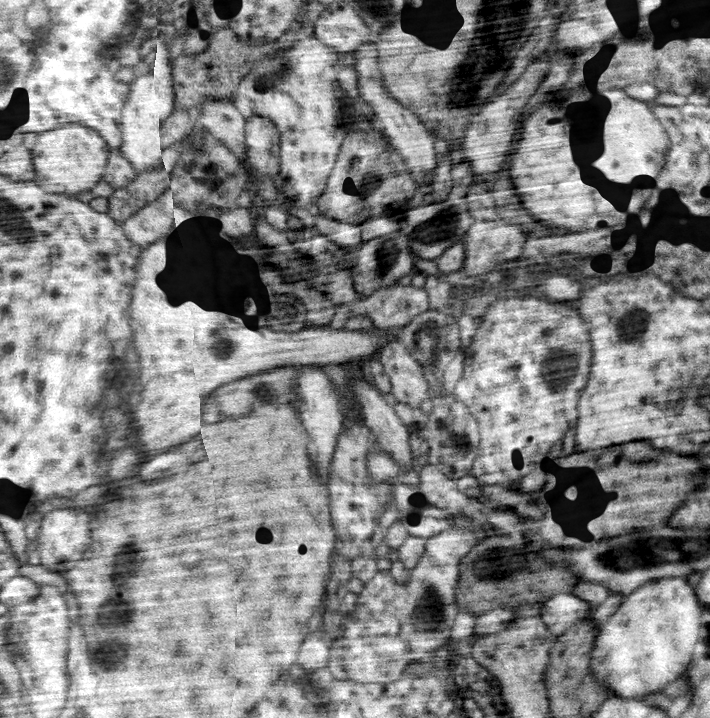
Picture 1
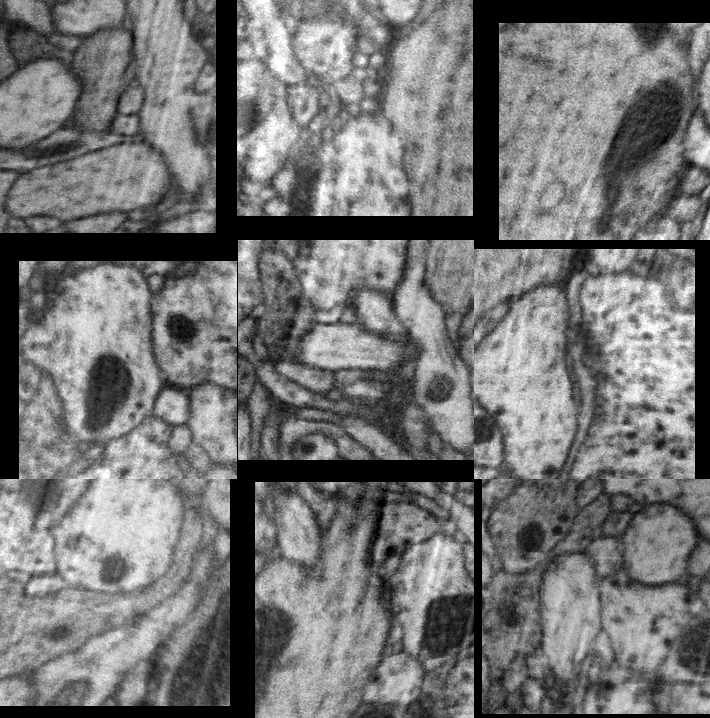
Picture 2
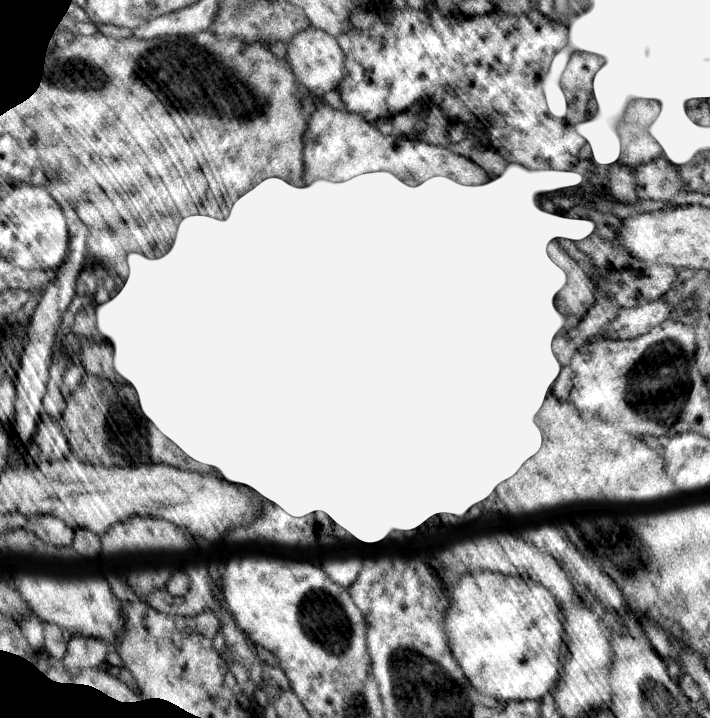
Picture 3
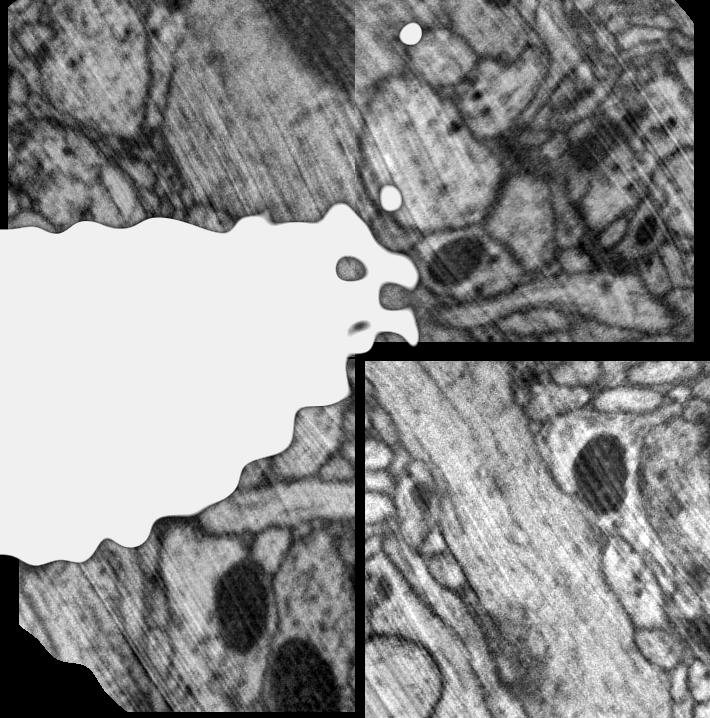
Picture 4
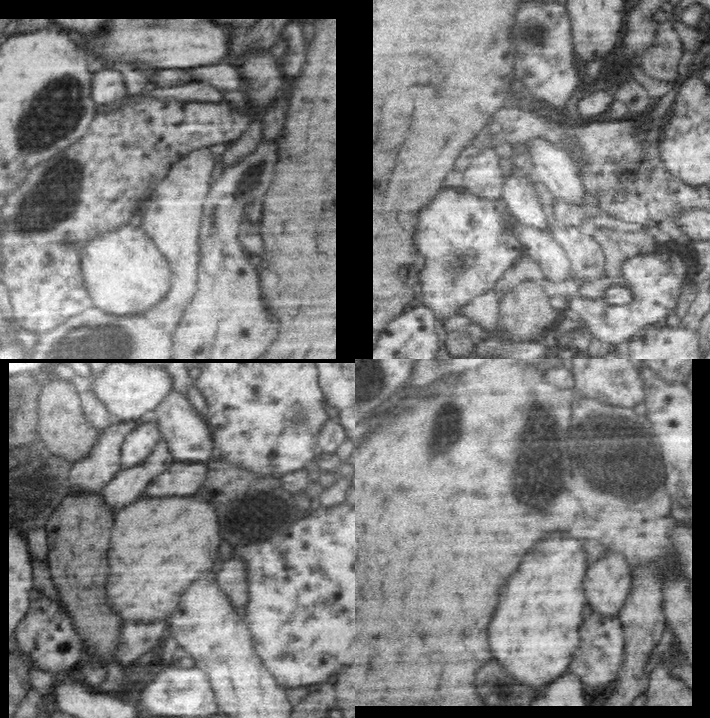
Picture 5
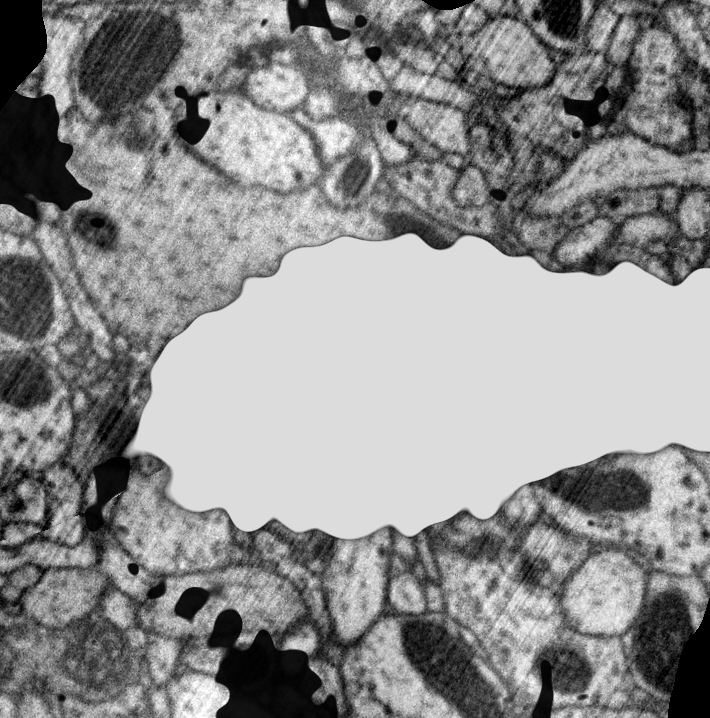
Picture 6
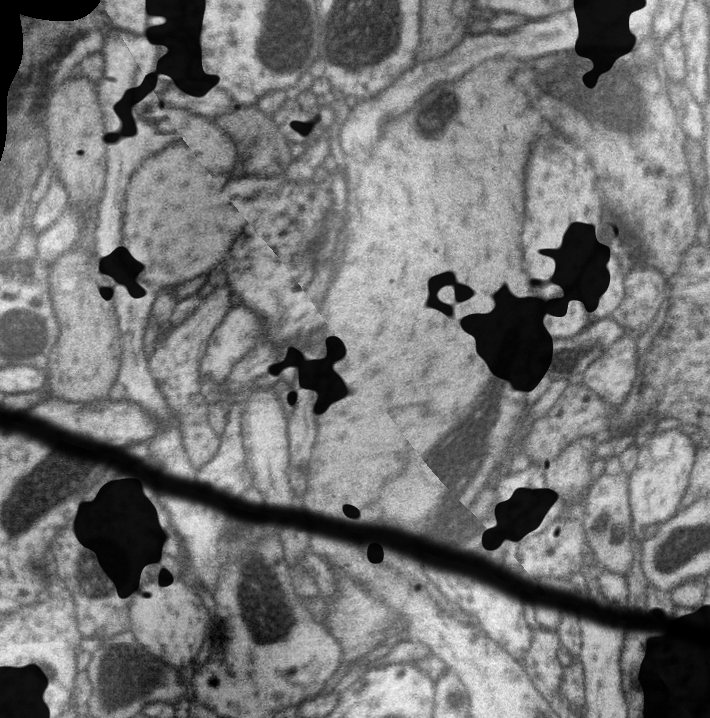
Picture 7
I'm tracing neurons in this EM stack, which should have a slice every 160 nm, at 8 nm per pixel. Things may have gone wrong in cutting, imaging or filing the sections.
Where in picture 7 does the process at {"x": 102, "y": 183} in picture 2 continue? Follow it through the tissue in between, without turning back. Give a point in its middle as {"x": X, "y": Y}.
{"x": 185, "y": 211}

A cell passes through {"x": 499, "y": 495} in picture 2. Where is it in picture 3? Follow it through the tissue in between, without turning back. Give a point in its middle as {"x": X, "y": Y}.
{"x": 576, "y": 291}

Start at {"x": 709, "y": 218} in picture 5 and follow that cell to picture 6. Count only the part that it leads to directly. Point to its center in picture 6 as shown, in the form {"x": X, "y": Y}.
{"x": 619, "y": 52}

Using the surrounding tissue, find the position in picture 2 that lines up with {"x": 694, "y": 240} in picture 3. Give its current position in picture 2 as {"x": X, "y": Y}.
{"x": 563, "y": 604}

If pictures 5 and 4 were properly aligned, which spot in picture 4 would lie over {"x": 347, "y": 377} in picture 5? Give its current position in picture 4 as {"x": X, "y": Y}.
{"x": 101, "y": 104}

